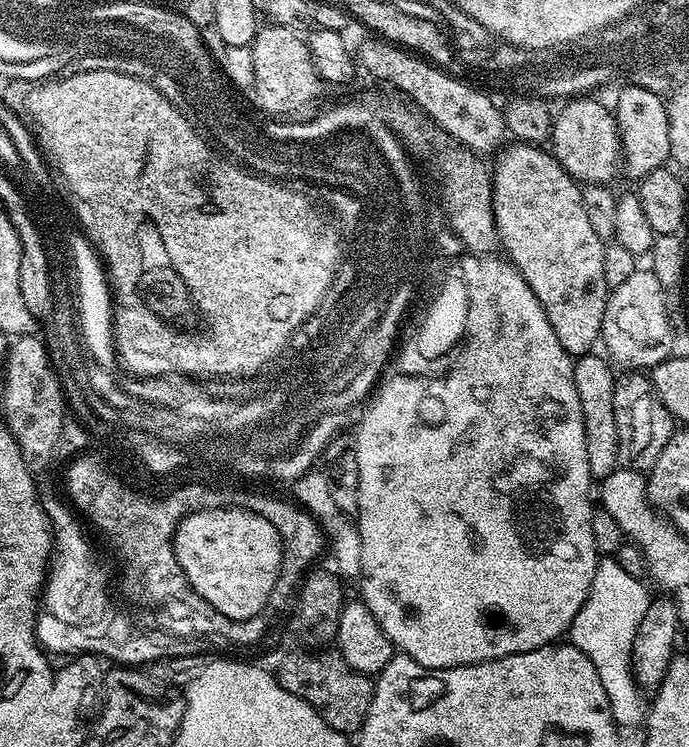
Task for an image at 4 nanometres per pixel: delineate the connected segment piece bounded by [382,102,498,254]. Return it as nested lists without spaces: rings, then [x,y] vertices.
[[[411,103],[392,104],[388,113],[382,116],[383,123],[388,123],[388,128],[425,164],[423,166],[428,174],[436,173],[440,183],[444,185],[444,200],[448,200],[448,212],[452,217],[448,224],[456,224],[458,238],[465,243],[466,249],[472,254],[492,254],[497,251],[498,237],[494,210],[492,209],[492,180],[489,165],[483,164],[475,155],[473,149],[457,143],[439,127],[420,108]]]

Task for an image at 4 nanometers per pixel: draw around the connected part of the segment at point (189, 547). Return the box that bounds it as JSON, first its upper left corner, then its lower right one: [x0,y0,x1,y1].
[173,508,284,620]

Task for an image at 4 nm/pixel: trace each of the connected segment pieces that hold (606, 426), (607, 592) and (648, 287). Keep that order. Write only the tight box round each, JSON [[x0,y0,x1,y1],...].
[[572,355,618,481],[566,559,650,729],[600,270,673,370]]

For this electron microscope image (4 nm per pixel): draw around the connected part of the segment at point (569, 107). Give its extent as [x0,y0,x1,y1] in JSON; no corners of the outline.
[550,95,622,185]

